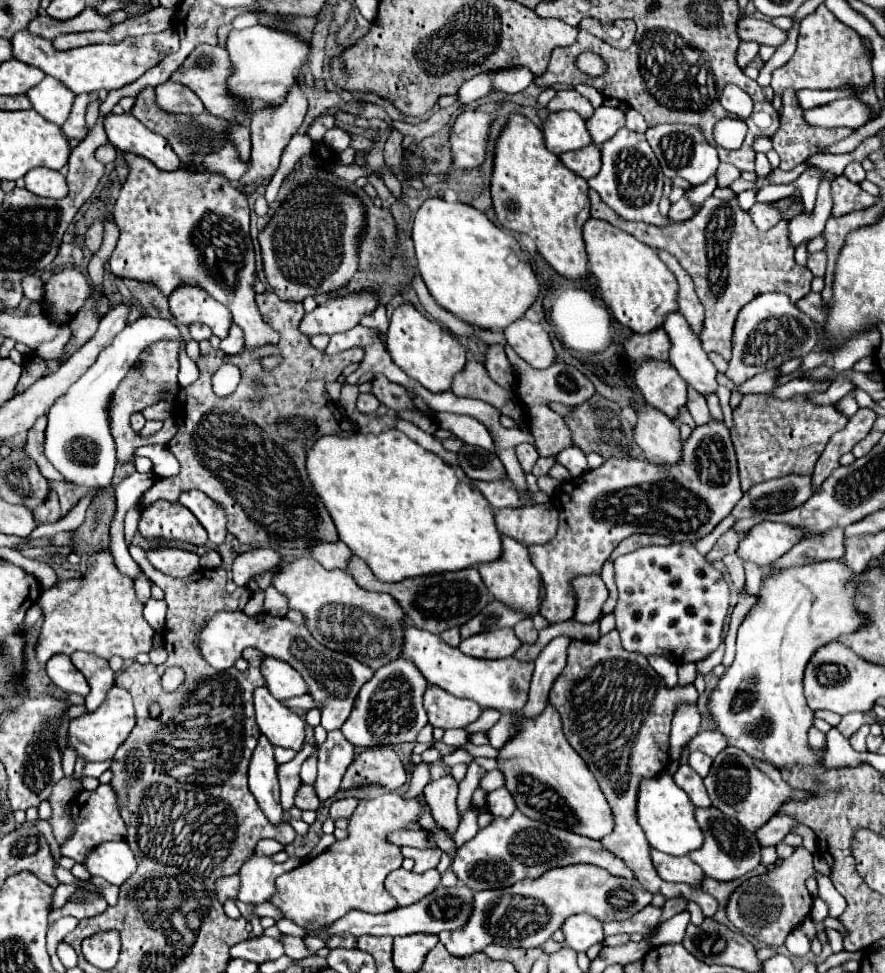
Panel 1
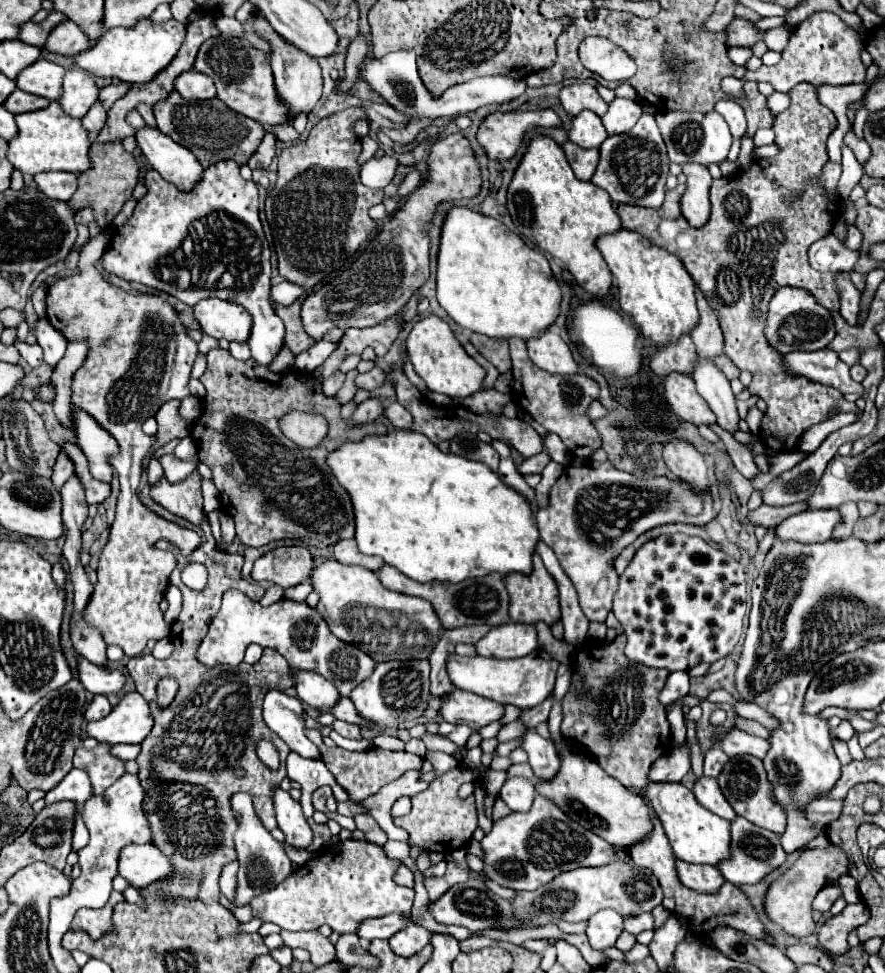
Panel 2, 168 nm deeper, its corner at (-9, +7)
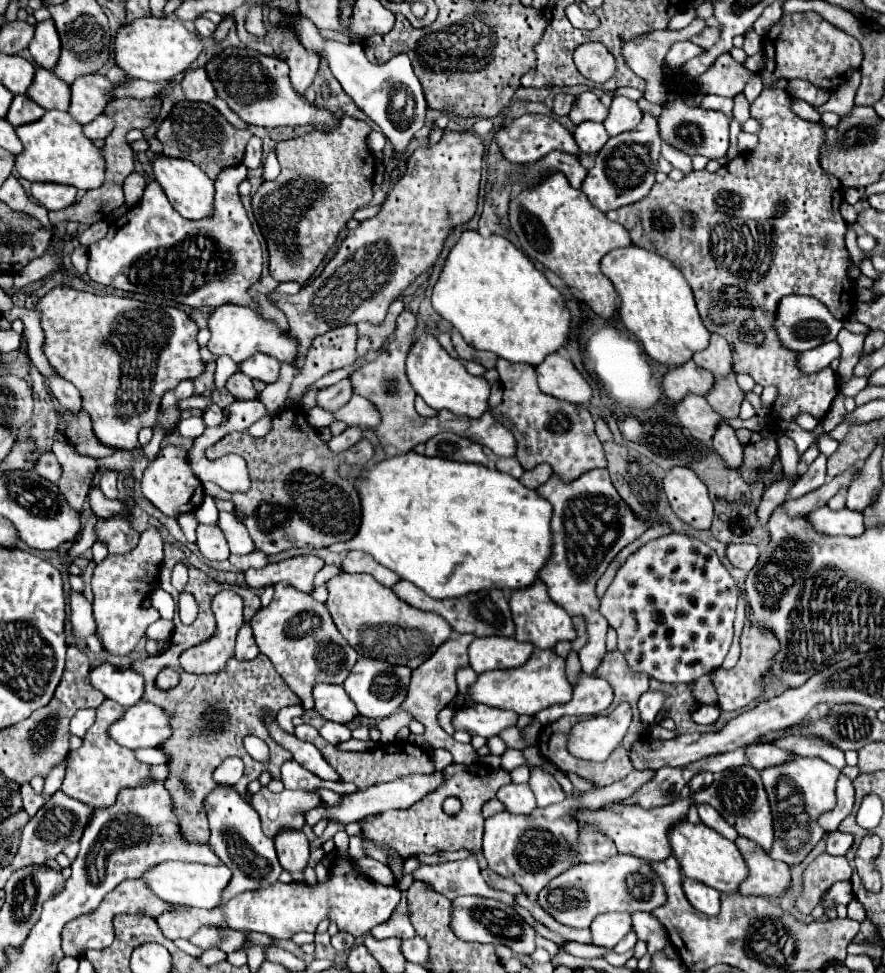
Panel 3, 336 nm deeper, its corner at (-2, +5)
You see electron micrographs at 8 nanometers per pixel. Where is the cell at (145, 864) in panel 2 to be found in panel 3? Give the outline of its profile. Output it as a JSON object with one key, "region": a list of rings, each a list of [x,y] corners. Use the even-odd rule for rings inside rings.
{"region":[[[162,862],[158,866],[148,868],[140,880],[146,882],[148,888],[164,902],[186,904],[186,906],[210,910],[216,906],[216,902],[220,902],[220,894],[224,890],[224,886],[228,884],[230,876],[232,876],[232,872],[224,864],[206,866],[206,864],[194,864],[194,862]]]}

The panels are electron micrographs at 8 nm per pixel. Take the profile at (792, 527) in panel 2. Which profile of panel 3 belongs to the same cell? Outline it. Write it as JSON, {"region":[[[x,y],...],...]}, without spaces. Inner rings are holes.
{"region":[[[828,506],[818,508],[810,514],[804,516],[808,524],[812,524],[812,528],[818,534],[846,534],[846,536],[860,536],[864,532],[862,526],[862,514],[854,512],[854,510],[830,510]]]}

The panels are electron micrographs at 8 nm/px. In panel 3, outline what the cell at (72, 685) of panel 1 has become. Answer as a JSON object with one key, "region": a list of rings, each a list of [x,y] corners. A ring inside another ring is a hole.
{"region":[[[100,664],[98,668],[90,670],[90,684],[106,698],[118,702],[124,708],[134,706],[138,700],[142,700],[144,680],[140,674],[136,676],[130,668]]]}

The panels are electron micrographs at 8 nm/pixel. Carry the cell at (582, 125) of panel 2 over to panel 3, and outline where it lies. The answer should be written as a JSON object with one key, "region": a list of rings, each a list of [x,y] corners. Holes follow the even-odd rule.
{"region":[[[582,122],[574,130],[574,140],[576,140],[582,154],[586,154],[586,152],[596,154],[604,146],[604,142],[608,142],[608,138],[610,136],[600,122],[598,124],[596,122]]]}

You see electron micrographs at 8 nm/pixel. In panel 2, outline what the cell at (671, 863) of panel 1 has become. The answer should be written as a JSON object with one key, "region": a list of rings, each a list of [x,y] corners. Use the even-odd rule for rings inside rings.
{"region":[[[677,860],[677,874],[679,874],[679,880],[687,888],[691,888],[695,892],[703,892],[703,894],[719,892],[721,884],[725,882],[717,868],[699,866],[699,864],[687,864],[683,860]]]}

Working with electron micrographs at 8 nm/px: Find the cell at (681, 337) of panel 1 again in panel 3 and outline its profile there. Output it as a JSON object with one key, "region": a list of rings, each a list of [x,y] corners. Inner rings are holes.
{"region":[[[722,420],[716,426],[716,432],[714,432],[710,442],[712,442],[714,450],[726,460],[726,464],[730,468],[740,468],[742,466],[742,450],[744,450],[744,446],[738,442],[734,428],[726,420]]]}

